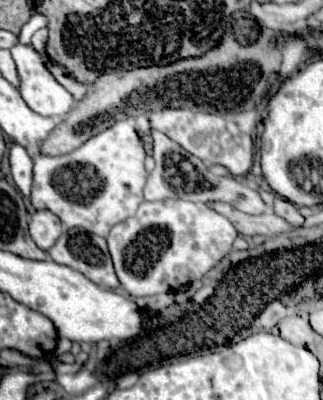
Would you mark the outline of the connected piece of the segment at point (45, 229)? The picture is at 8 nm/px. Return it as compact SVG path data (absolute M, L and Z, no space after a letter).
M35 211L33 213L31 223L29 223L29 233L31 233L33 241L43 251L53 247L53 243L59 239L61 231L63 231L61 229L61 221L51 211Z

